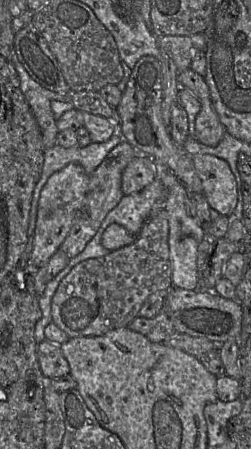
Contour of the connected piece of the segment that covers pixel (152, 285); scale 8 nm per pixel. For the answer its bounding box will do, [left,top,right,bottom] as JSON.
[51,209,172,338]

